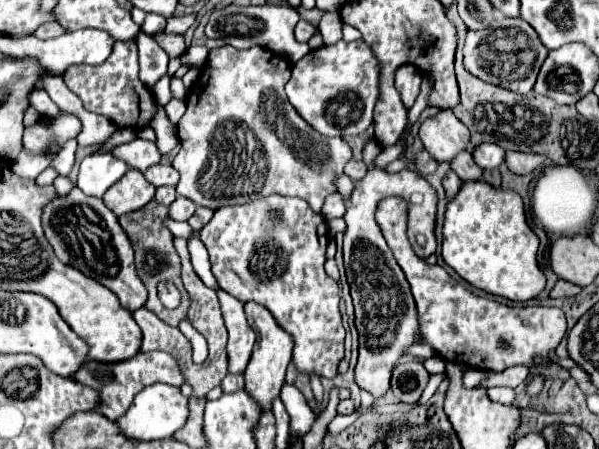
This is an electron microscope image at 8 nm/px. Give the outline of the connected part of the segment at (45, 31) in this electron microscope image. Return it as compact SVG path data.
M48 22L41 25L32 35L39 39L47 40L59 37L66 33L65 29L57 22Z

